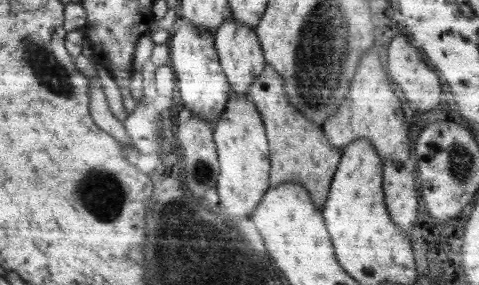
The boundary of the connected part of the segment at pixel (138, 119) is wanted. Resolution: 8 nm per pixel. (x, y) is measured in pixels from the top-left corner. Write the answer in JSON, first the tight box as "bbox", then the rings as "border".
{"bbox":[123,59,162,154],"border":[[[148,59],[143,65],[140,73],[143,79],[143,96],[136,104],[132,114],[128,114],[123,122],[127,136],[132,140],[133,146],[140,154],[160,154],[162,146],[157,138],[161,131],[161,116],[155,109],[153,102],[159,94],[155,86],[156,64]]]}

